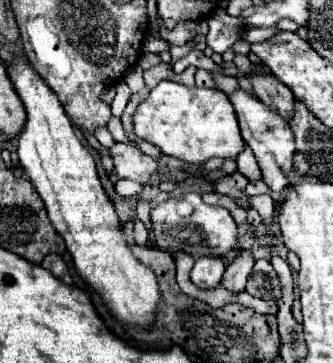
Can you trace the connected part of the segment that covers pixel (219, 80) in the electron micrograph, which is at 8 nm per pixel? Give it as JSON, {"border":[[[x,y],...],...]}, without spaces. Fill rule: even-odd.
{"border":[[[212,73],[216,85],[227,94],[231,94],[237,87],[238,81],[235,77],[225,76],[223,74]]]}

